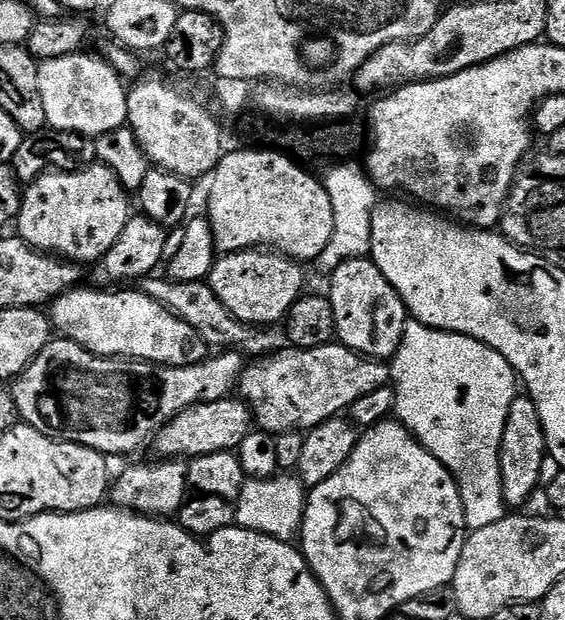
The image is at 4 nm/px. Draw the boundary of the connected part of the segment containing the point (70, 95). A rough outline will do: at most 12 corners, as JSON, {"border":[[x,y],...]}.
{"border":[[102,56],[39,66],[52,129],[100,137],[127,125],[128,86]]}

